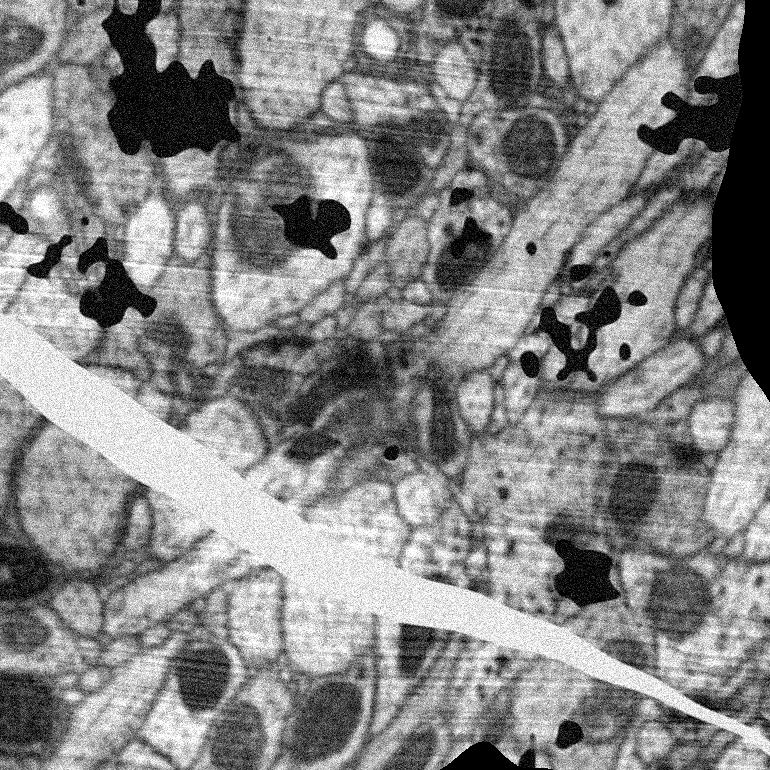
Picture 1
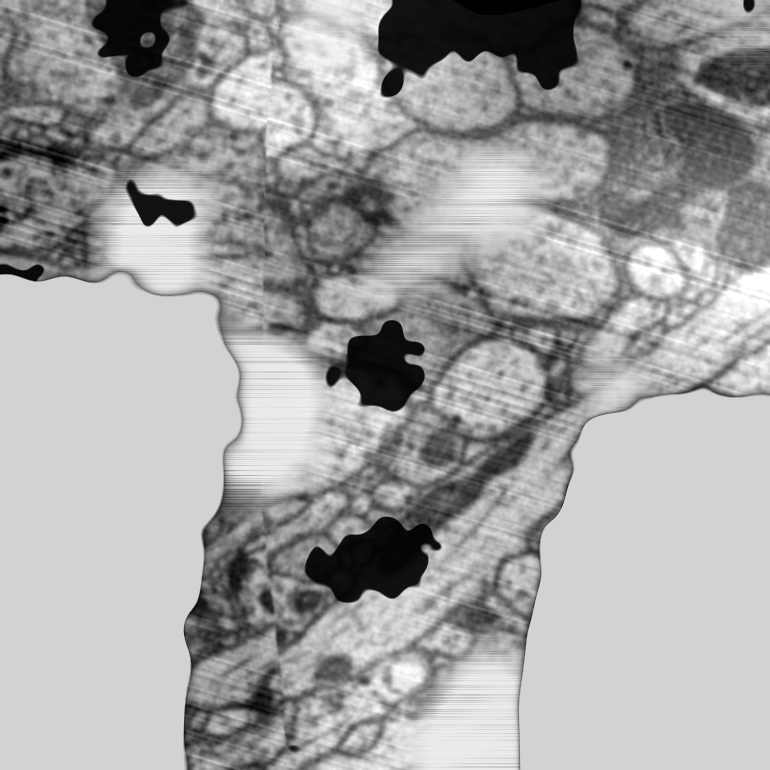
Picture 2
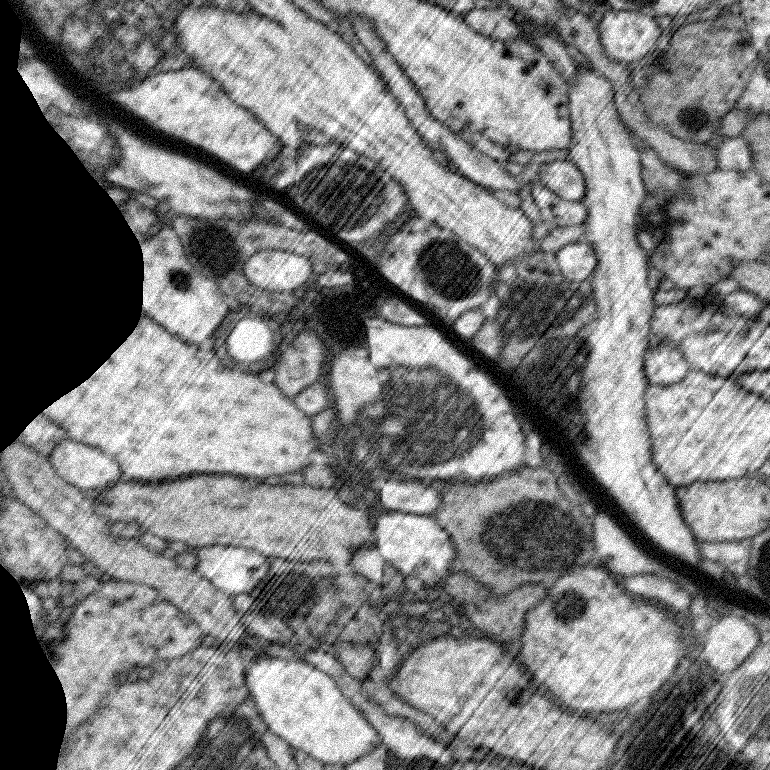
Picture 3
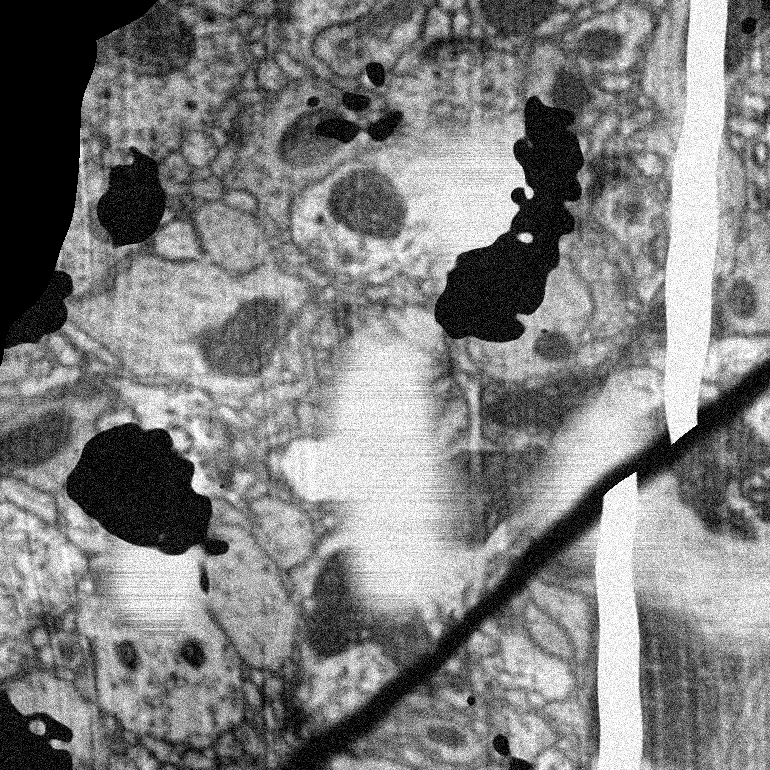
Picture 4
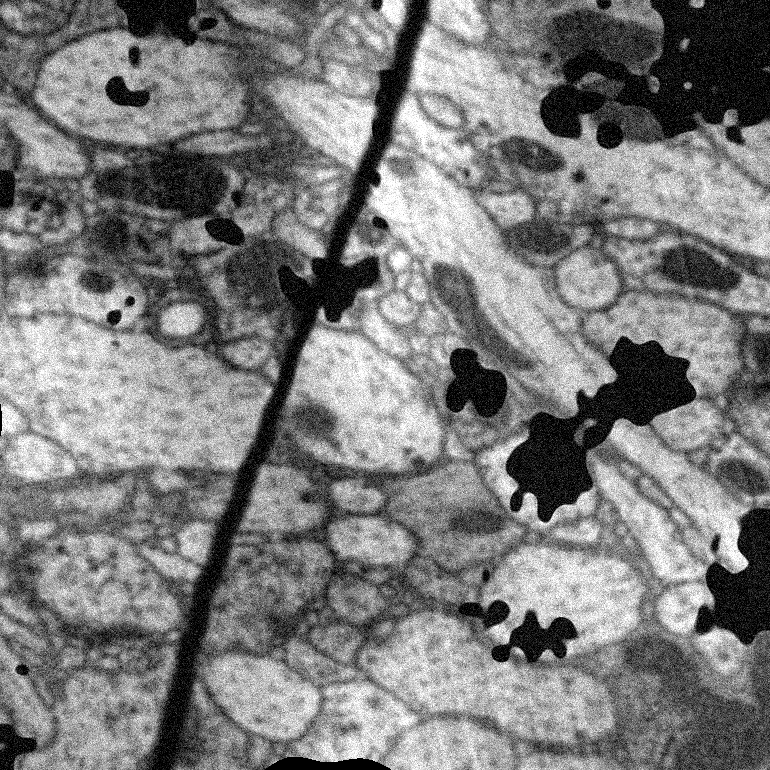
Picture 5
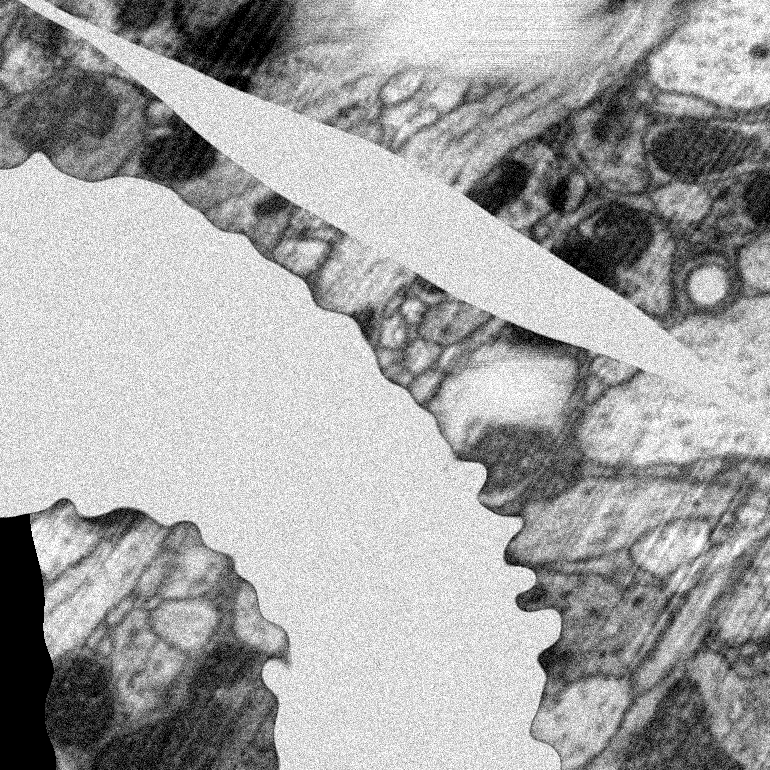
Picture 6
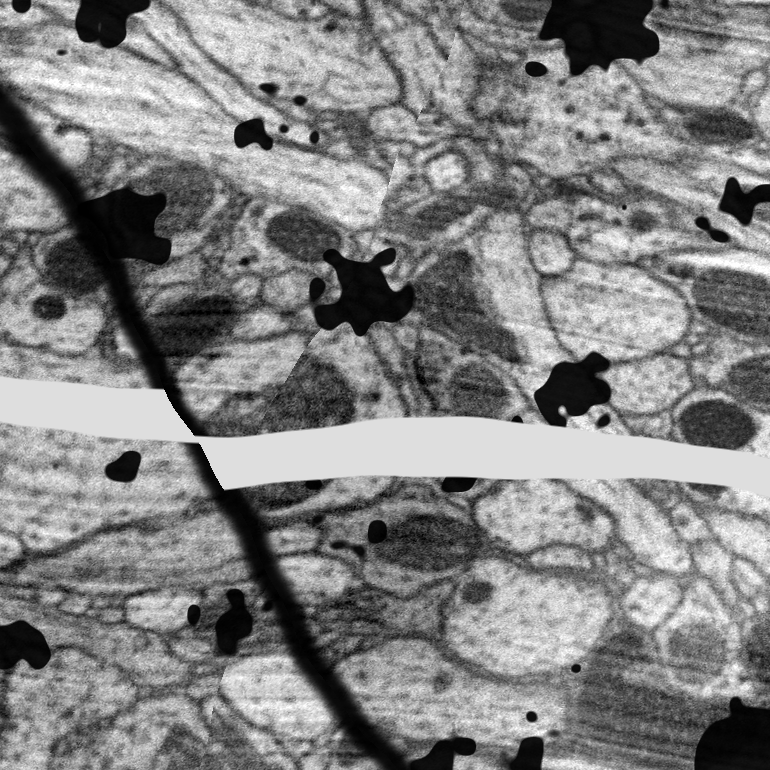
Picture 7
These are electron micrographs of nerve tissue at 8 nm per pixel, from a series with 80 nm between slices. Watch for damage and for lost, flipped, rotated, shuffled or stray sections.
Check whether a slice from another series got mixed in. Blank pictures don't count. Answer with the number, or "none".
4

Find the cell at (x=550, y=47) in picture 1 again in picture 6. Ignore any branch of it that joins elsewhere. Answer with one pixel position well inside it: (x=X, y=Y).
(x=674, y=105)

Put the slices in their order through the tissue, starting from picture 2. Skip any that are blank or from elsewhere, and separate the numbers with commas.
2, 5, 6, 1, 7, 3

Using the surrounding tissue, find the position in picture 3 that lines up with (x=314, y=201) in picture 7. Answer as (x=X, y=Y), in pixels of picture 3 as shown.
(x=470, y=235)

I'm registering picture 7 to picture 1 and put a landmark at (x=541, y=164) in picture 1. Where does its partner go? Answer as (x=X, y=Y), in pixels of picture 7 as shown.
(x=186, y=183)

